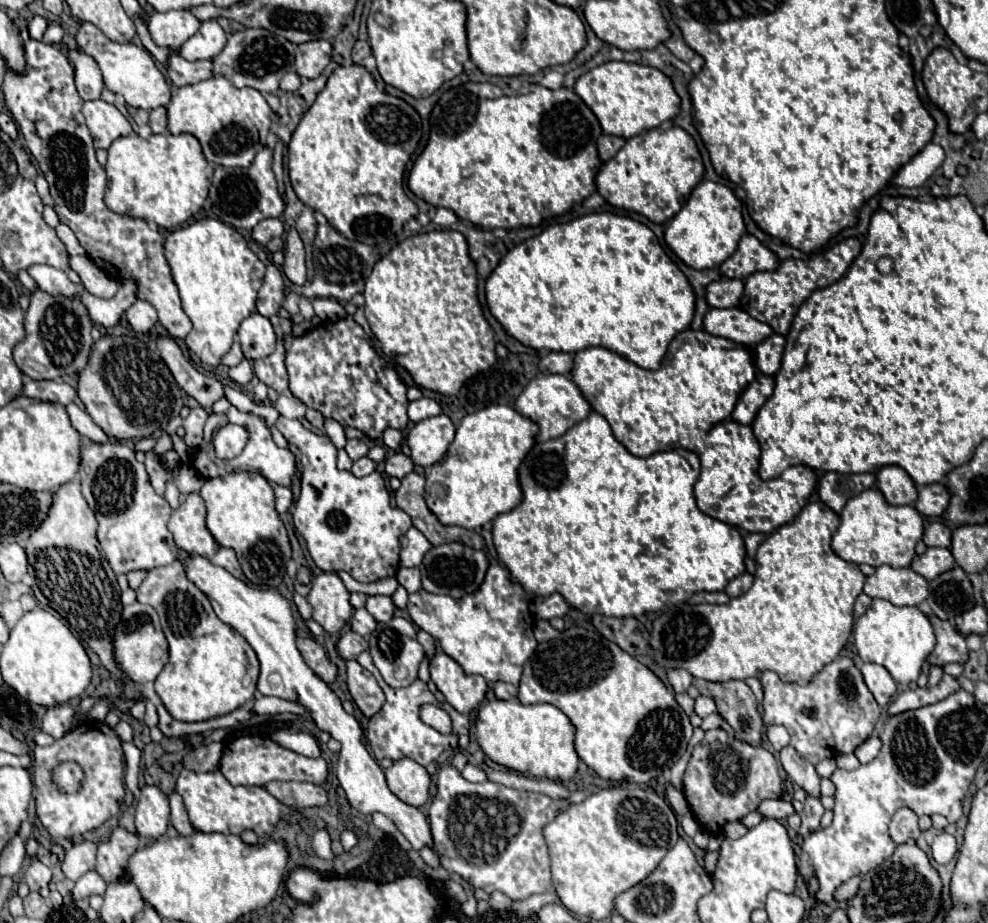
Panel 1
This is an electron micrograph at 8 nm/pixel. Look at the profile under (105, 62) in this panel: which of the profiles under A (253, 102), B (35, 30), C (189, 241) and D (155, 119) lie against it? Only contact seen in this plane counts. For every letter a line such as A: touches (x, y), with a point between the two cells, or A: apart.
A: touches (171, 97)
B: apart
C: apart
D: touches (157, 107)

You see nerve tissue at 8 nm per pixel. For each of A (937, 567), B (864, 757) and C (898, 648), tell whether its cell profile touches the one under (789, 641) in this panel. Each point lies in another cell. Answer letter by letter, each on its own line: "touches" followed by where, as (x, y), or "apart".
A: apart
B: apart
C: touches (853, 628)

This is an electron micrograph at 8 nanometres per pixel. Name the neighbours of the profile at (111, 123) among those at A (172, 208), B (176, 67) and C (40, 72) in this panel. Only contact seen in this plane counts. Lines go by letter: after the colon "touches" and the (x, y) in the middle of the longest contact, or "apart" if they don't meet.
A: touches (118, 138)
B: apart
C: touches (87, 126)

